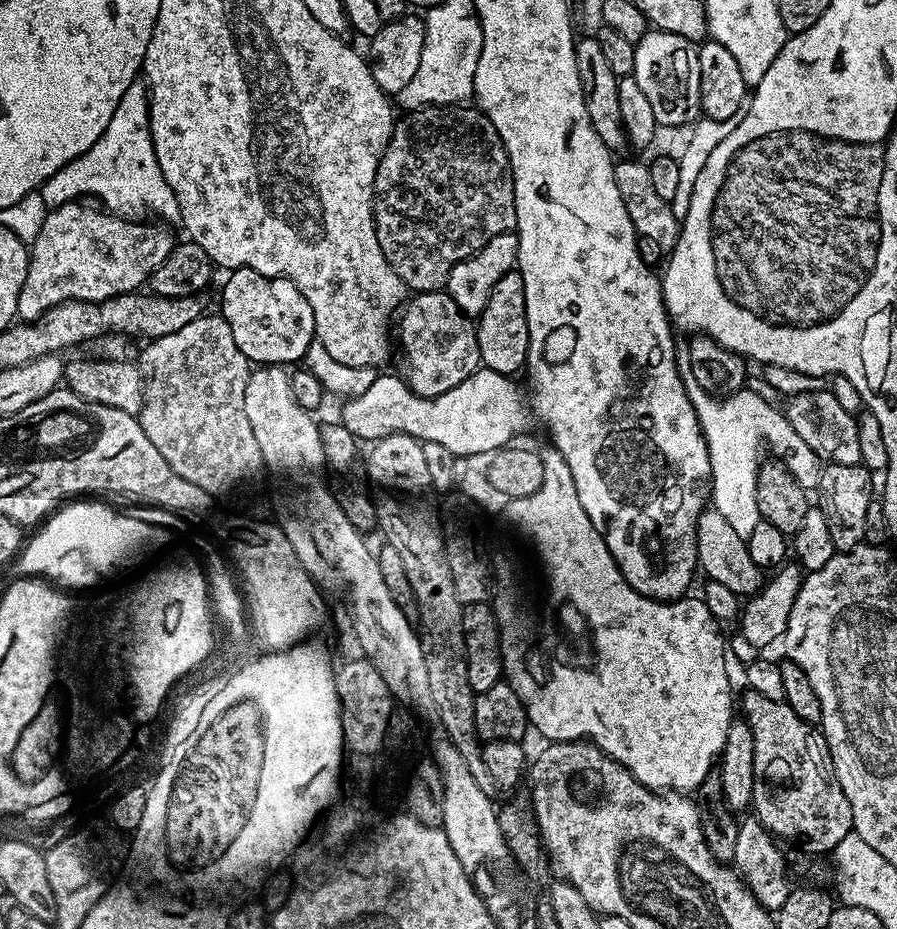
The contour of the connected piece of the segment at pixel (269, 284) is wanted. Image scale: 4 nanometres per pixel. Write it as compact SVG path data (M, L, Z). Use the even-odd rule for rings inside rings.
M237 268L229 276L232 277L224 284L219 311L234 333L238 350L256 366L289 366L300 362L295 360L307 354L316 335L314 310L302 298L302 290L283 276L258 274L253 268Z

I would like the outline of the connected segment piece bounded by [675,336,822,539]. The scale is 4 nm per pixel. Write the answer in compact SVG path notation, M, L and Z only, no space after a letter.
M680 336L675 339L675 360L679 377L682 378L687 396L694 406L700 429L707 442L710 454L712 494L710 497L713 509L722 514L726 522L737 531L738 536L748 539L757 522L760 511L757 502L757 471L763 461L762 450L766 446L768 454L779 459L805 490L819 487L821 460L814 454L798 432L790 426L787 415L780 411L771 401L762 398L750 386L718 399L704 391L690 366L690 341Z

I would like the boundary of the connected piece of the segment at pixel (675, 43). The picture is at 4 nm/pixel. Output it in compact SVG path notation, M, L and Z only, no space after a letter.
M655 30L645 32L635 45L632 75L650 101L657 125L664 127L665 124L668 128L691 125L701 115L697 45L678 34Z

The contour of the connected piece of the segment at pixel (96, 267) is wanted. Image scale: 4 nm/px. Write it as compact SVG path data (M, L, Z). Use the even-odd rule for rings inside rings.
M88 200L72 201L51 209L40 233L29 247L26 282L22 282L22 294L18 294L17 317L21 321L31 322L39 320L46 310L67 300L99 302L143 289L143 284L145 287L151 281L154 270L158 270L158 266L166 262L174 246L172 232L168 229L171 227L160 222L144 223L148 222L137 222L135 219L113 214Z

